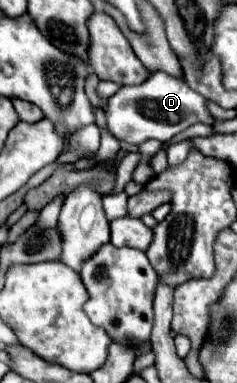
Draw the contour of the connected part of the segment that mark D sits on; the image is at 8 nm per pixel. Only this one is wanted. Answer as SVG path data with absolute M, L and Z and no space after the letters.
M156 72L138 86L122 86L114 96L108 98L104 114L112 136L134 146L140 146L152 138L168 142L172 136L196 122L212 124L212 116L206 110L204 96L194 92L184 80L174 78L166 72Z

